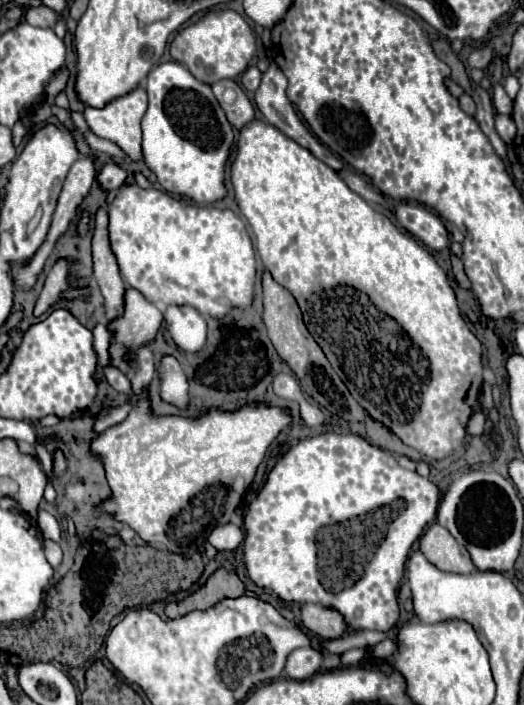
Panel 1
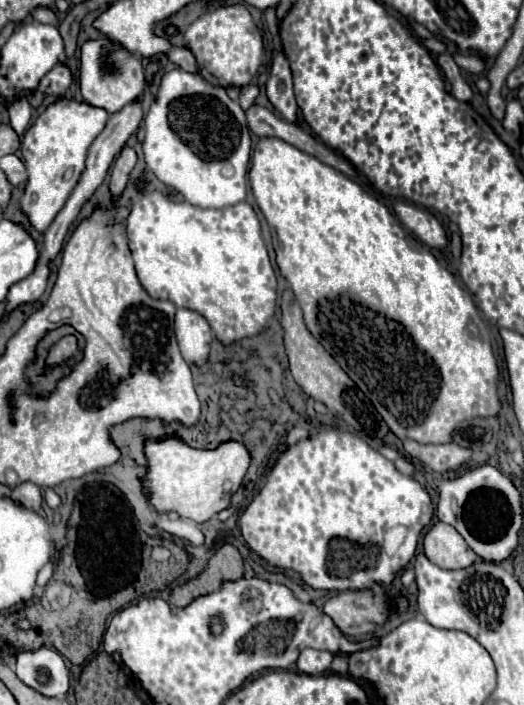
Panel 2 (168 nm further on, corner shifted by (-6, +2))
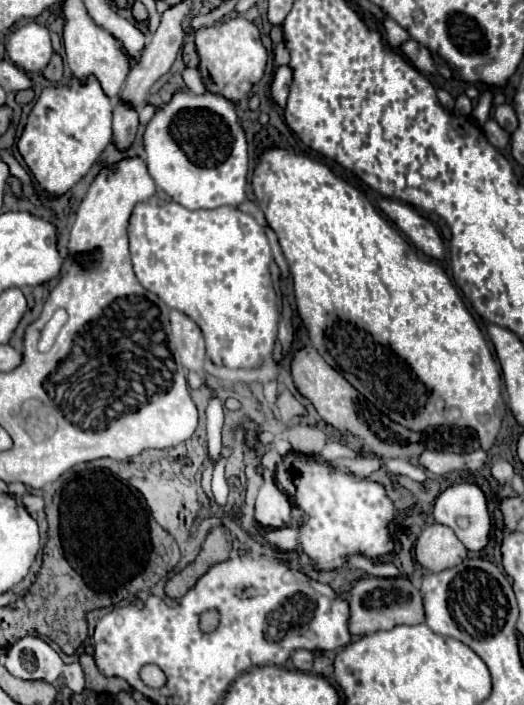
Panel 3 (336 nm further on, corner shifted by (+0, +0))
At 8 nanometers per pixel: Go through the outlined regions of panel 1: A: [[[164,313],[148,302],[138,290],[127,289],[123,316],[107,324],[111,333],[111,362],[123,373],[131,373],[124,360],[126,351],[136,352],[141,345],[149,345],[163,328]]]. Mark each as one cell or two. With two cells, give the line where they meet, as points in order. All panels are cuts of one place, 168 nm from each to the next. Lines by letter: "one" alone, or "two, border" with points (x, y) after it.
A: one

